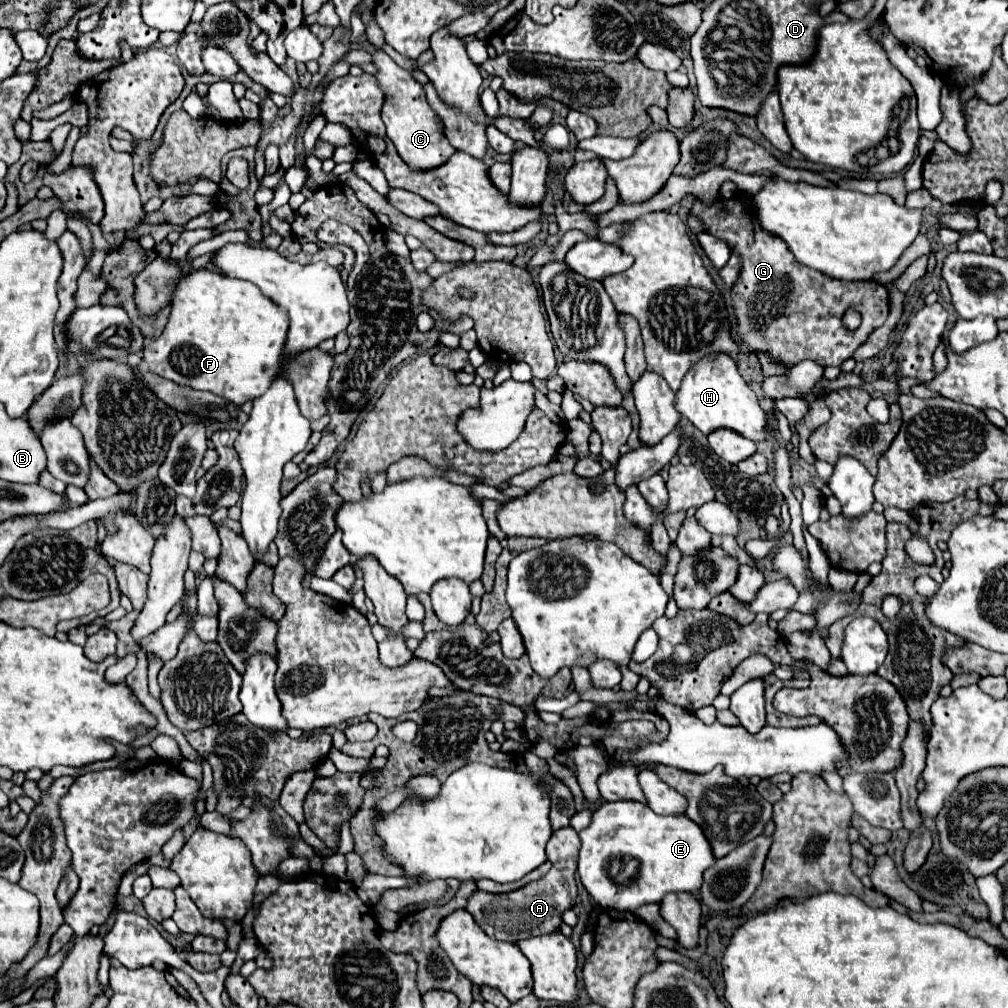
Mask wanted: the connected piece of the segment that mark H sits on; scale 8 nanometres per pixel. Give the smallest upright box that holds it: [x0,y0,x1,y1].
[677,353,767,443]

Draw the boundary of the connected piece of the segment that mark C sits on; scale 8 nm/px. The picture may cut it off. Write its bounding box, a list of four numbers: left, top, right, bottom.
[361,39,455,171]

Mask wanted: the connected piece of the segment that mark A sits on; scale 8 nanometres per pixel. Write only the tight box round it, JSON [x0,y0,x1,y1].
[467,827,579,943]

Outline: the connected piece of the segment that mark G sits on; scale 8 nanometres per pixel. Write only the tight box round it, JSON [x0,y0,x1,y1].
[693,195,889,367]

